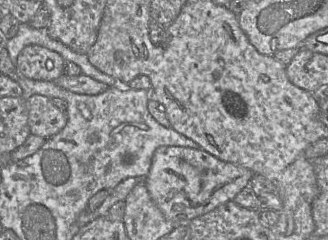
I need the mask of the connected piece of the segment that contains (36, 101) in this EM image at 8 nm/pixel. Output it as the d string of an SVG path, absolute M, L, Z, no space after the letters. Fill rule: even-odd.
M35 94L26 101L31 134L48 139L66 126L66 113L55 107L50 98Z

